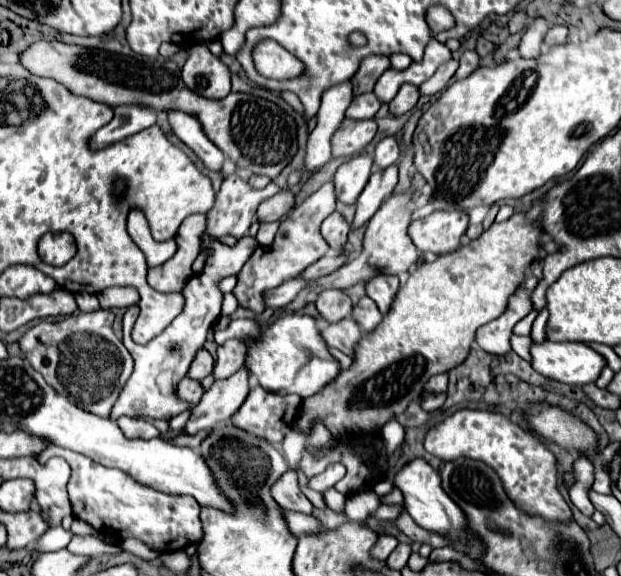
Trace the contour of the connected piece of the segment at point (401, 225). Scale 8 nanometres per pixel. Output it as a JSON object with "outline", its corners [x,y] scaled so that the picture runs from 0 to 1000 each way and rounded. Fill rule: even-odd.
{"outline":[[[657,328],[654,335],[634,335],[628,339],[612,363],[602,370],[602,377],[589,387],[589,401],[586,401],[586,418],[583,418],[583,436],[560,453],[554,464],[541,467],[538,474],[515,481],[509,488],[502,488],[496,498],[490,498],[490,505],[483,505],[483,512],[464,530],[457,533],[464,543],[486,536],[493,526],[509,523],[512,509],[519,509],[522,502],[557,502],[567,498],[573,491],[586,491],[589,484],[602,481],[605,470],[622,474],[622,477],[654,477],[660,460],[667,460],[673,453],[673,432],[663,422],[663,415],[657,411],[657,391],[663,384],[663,366],[660,366],[660,352],[663,352],[663,328]]]}

